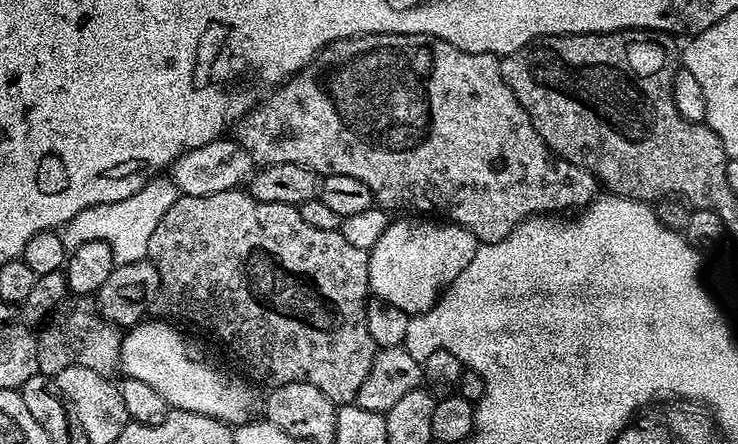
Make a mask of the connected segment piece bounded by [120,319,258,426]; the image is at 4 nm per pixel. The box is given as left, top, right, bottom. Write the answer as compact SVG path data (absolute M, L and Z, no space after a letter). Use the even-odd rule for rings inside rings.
M151 320L141 322L123 333L124 341L120 347L120 368L124 372L123 375L129 380L147 382L148 385L154 386L154 390L158 390L158 394L162 394L162 398L173 409L209 416L229 426L249 423L254 416L252 411L255 408L257 411L258 408L258 396L256 400L251 386L246 381L231 376L226 369L211 364L200 353L199 346L192 340L184 340L183 334L178 329L171 328L170 325L163 324L160 320Z

